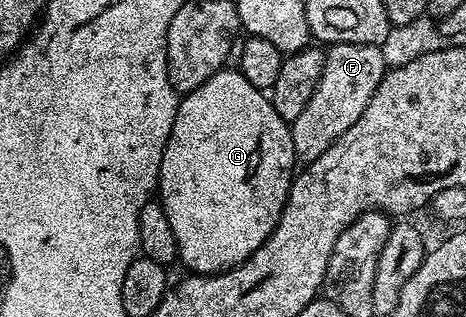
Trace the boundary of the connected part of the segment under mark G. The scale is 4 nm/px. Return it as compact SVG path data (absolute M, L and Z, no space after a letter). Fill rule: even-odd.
M238 69L219 71L205 85L182 96L161 157L157 188L165 217L169 217L177 237L178 262L196 275L220 275L241 265L273 233L296 174L290 126L277 113L270 98L249 85Z

